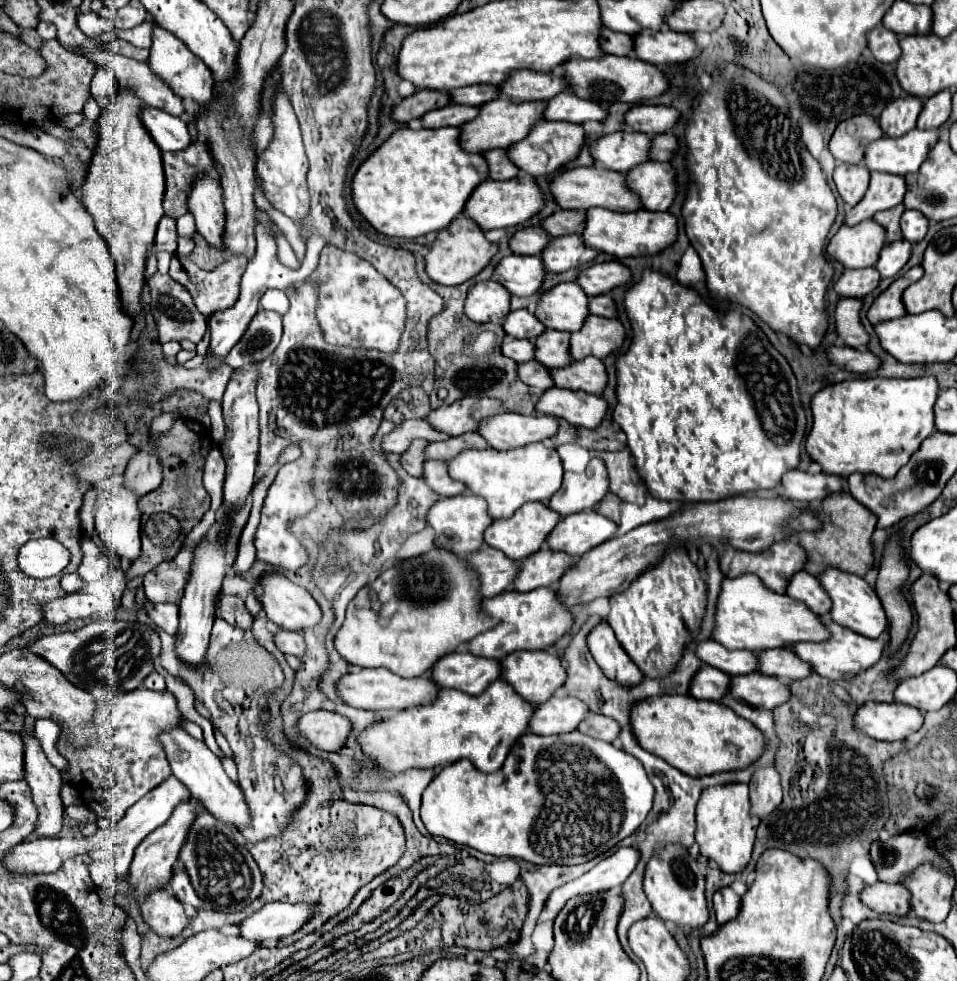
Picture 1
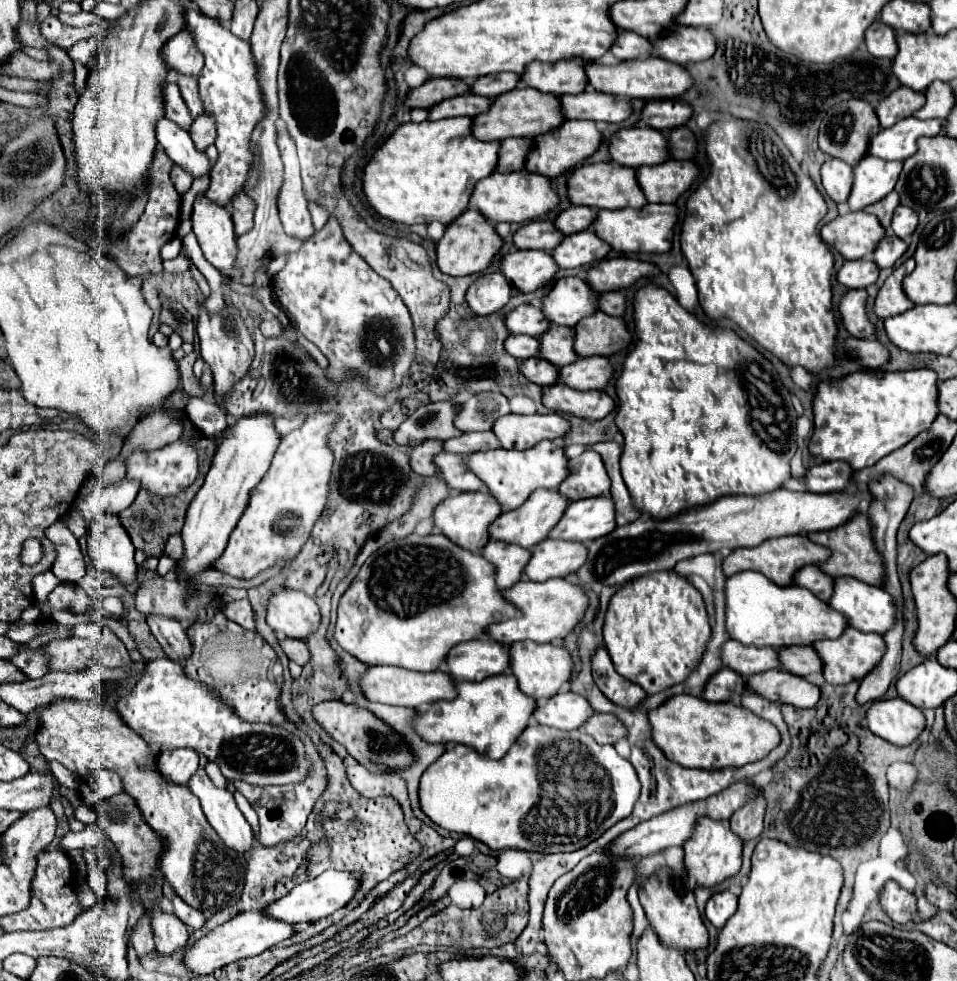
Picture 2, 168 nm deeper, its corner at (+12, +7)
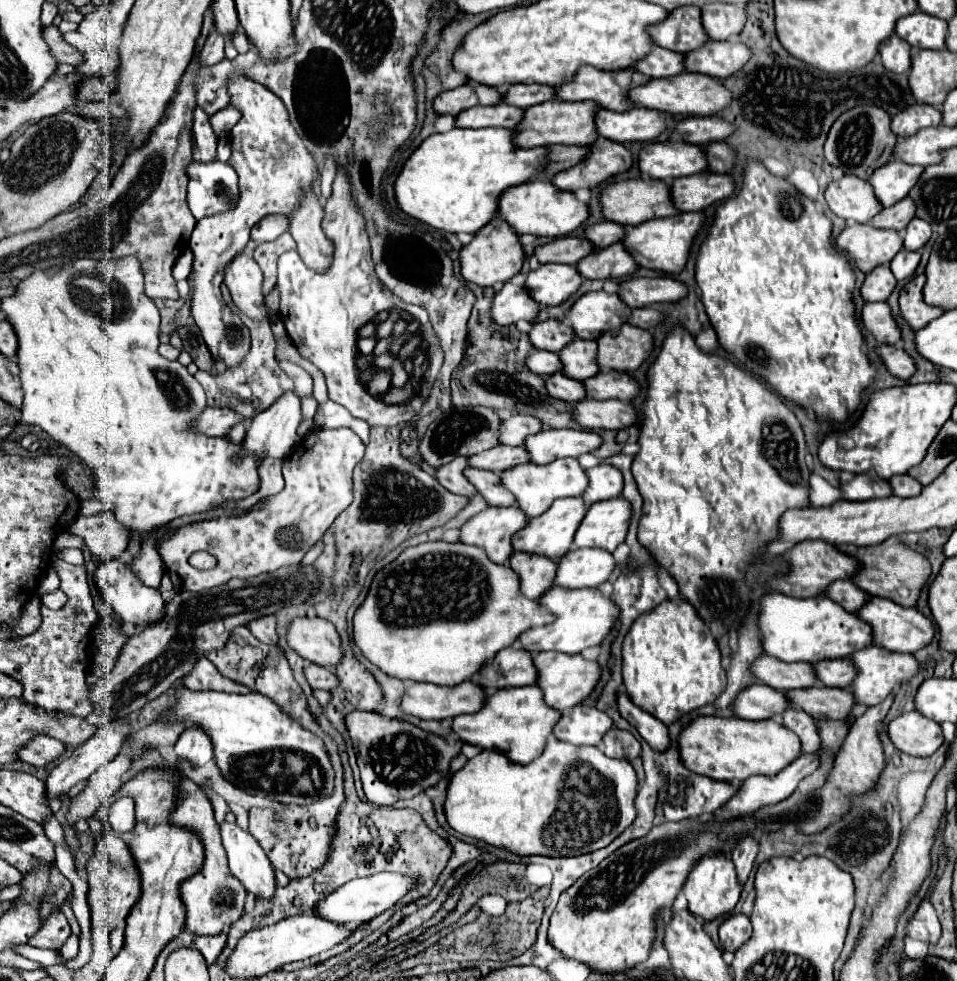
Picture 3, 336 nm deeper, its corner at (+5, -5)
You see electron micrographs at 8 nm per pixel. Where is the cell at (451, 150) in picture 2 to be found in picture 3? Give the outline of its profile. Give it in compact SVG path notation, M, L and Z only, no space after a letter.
M451 129L447 133L429 135L405 161L399 177L395 179L395 199L399 209L439 231L449 233L477 233L493 215L499 195L513 185L527 183L545 165L543 147L519 149L511 143L511 129Z

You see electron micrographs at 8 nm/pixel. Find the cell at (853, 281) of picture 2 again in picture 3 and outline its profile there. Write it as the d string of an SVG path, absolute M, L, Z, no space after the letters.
M885 265L875 267L871 273L867 273L867 277L861 285L861 297L863 297L863 301L887 301L895 283L897 283L897 279L893 277L889 267L885 267Z

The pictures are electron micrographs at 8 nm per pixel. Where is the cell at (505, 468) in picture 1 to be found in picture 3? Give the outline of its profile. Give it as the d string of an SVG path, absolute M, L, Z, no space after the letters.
M571 457L557 459L557 461L549 463L549 465L535 465L535 463L517 465L517 467L511 467L507 471L499 473L499 477L501 477L501 485L515 495L517 507L529 519L545 513L551 507L551 503L555 499L559 499L559 497L579 497L585 491L587 483L589 483L585 471L579 465L579 461L571 459Z

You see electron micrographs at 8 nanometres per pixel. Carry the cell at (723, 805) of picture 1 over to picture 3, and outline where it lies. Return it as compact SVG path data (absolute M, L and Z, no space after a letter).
M711 853L697 861L693 871L689 873L685 881L685 895L687 895L687 909L693 915L699 915L705 921L711 921L723 913L729 913L743 891L743 885L739 885L735 877L735 865L731 863L729 853Z

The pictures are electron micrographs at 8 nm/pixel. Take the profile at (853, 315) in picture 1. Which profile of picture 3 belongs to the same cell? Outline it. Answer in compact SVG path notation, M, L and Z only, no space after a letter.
M865 303L861 311L861 323L867 333L875 337L877 343L895 345L899 341L899 327L891 317L887 303Z

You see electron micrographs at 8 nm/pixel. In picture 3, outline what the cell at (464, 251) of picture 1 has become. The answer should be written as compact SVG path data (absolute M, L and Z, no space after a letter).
M493 217L485 227L479 229L479 233L475 233L473 241L459 251L459 265L461 277L479 287L497 287L507 283L513 275L521 271L523 265L523 249L519 245L517 233L507 227L503 219Z

